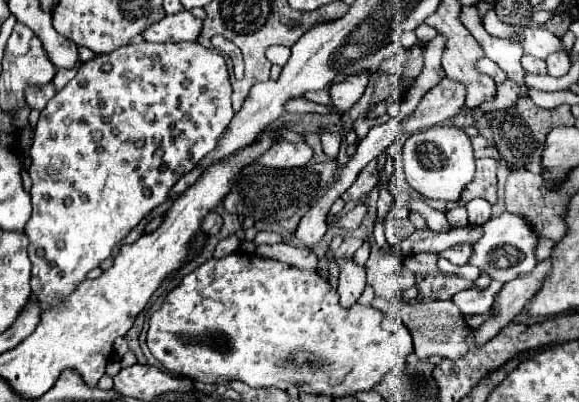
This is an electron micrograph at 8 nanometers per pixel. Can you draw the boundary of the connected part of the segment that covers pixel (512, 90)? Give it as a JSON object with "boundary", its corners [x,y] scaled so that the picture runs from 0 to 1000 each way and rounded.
{"boundary":[[[872,199],[872,204],[858,209],[858,229],[855,229],[851,249],[834,254],[827,269],[831,269],[834,279],[845,279],[845,274],[869,274],[869,269],[889,259],[889,249],[893,249],[896,239],[910,239],[910,219],[889,209],[886,199]]]}

